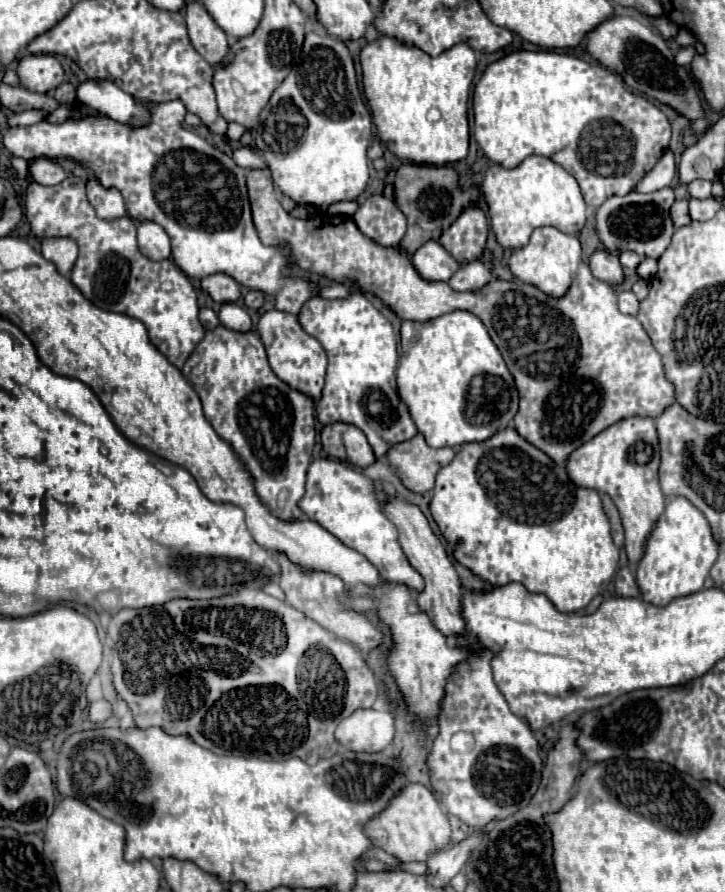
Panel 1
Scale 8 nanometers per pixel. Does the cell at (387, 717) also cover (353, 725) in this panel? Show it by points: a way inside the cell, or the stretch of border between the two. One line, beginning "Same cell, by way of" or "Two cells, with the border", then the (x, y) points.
Same cell, by way of (380, 716)

